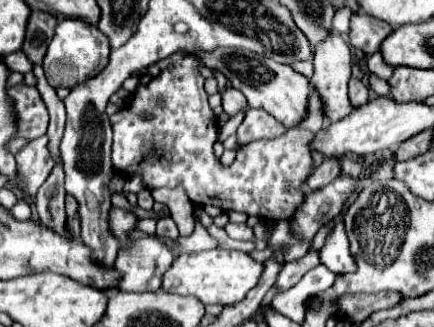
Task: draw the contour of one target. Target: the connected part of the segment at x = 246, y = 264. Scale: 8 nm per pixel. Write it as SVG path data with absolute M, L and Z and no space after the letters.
M213 248L195 254L181 254L175 258L171 268L163 276L163 290L173 294L197 296L203 304L235 304L241 302L251 288L259 284L263 274L263 264L255 262L249 254L237 250Z

